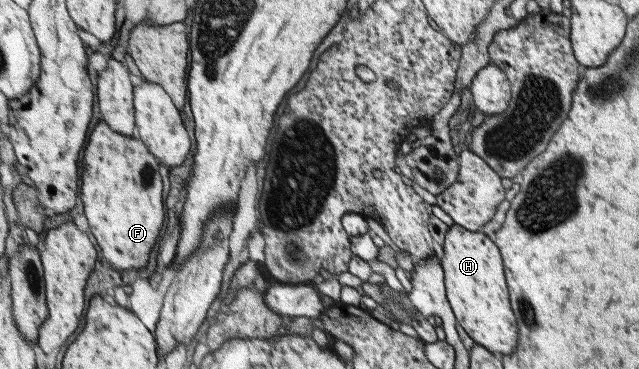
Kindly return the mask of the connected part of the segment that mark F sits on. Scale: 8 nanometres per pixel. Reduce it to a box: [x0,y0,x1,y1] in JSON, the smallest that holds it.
[81,120,166,270]

